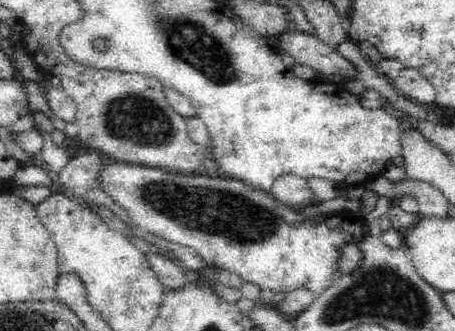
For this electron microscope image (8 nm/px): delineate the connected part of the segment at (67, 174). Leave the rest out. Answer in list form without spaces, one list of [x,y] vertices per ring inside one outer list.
[[[87,153],[87,155],[81,155],[81,157],[75,157],[75,159],[71,159],[59,173],[57,173],[57,183],[63,183],[67,189],[71,189],[73,191],[73,195],[75,197],[85,197],[85,199],[89,199],[89,201],[95,201],[95,203],[99,203],[99,207],[101,205],[105,205],[109,211],[113,211],[119,219],[123,219],[129,227],[131,227],[131,231],[133,231],[133,235],[137,235],[137,237],[141,237],[143,241],[147,241],[149,245],[159,245],[161,249],[169,249],[169,251],[173,251],[183,263],[185,263],[185,267],[187,269],[191,269],[191,271],[195,271],[195,273],[199,273],[201,269],[205,269],[207,267],[207,263],[205,263],[205,259],[201,259],[191,247],[185,247],[185,245],[179,245],[179,243],[171,243],[171,241],[165,241],[163,237],[157,237],[157,235],[151,235],[151,233],[145,233],[143,229],[139,229],[139,225],[133,225],[131,223],[131,217],[127,215],[127,211],[123,209],[123,207],[119,207],[103,189],[101,189],[101,179],[99,179],[99,171],[103,169],[103,165],[111,165],[111,163],[115,163],[111,157],[107,157],[107,155],[103,155],[103,153]]]

